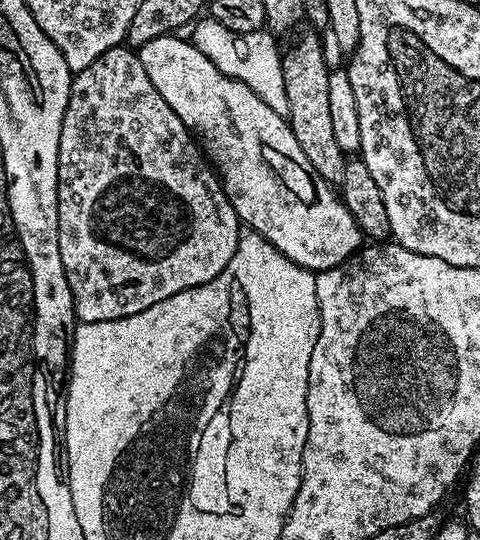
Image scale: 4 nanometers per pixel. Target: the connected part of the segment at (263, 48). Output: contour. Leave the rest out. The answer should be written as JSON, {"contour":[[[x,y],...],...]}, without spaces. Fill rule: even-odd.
{"contour":[[[210,16],[198,21],[192,38],[193,45],[199,48],[199,52],[203,52],[203,56],[207,56],[207,60],[211,60],[211,64],[215,64],[215,68],[219,68],[219,72],[247,84],[247,88],[251,88],[251,92],[258,94],[263,104],[267,104],[267,108],[285,116],[289,112],[287,88],[283,84],[282,51],[277,50],[276,41],[278,39],[264,29],[236,34]]]}

